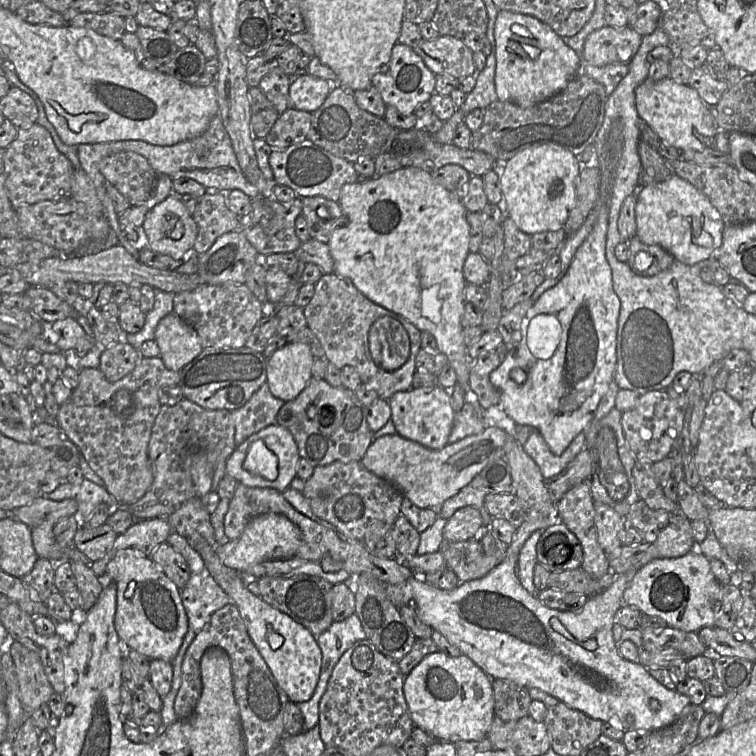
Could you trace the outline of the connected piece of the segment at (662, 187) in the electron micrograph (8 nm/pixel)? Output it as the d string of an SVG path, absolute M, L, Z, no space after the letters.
M679 176L646 184L636 194L635 218L636 237L647 245L659 245L675 260L694 265L702 260L715 257L723 244L726 228L720 213L700 190Z

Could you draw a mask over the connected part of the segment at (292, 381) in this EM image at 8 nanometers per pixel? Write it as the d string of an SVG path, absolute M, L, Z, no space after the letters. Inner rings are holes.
M288 343L267 358L267 385L271 393L285 401L295 399L312 378L312 366L315 357L310 347L304 343Z

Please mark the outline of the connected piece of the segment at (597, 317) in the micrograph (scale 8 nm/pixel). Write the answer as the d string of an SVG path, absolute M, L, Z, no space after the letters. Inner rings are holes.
M614 128L610 135L610 151L602 160L597 156L600 171L598 219L587 238L578 248L562 279L546 290L523 318L521 340L515 347L508 347L502 363L490 374L490 381L500 393L497 407L515 423L535 428L544 438L550 451L562 454L572 440L590 424L601 398L609 390L616 369L616 344L618 317L621 302L613 289L612 271L606 258L608 229L608 191L613 185L620 157L624 151L623 128Z

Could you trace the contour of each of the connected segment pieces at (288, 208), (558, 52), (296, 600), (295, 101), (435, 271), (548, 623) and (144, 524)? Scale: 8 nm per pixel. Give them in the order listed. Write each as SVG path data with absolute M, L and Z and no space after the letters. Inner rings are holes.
M273 197L252 199L252 209L240 218L240 230L261 257L277 253L294 253L302 244L295 232L295 221L302 213L300 197L291 202L279 202Z
M499 10L494 39L495 89L500 101L530 107L563 91L579 75L581 57L550 26L533 16Z
M299 574L291 577L281 575L262 577L257 580L259 595L263 601L290 616L317 637L333 623L330 591L333 584L322 577Z
M308 73L290 77L292 77L289 86L291 107L309 113L313 113L324 103L330 91L340 87L338 79L329 83Z
M402 167L394 172L382 175L382 176L376 176L370 179L359 179L356 182L353 183L347 183L345 184L340 192L340 197L338 200L338 203L342 209L343 214L345 215L345 224L336 228L335 230L333 230L331 237L329 239L328 247L329 247L329 251L331 254L331 257L333 259L334 262L334 273L336 275L338 275L339 277L342 277L343 279L347 279L349 280L356 288L358 291L360 291L365 297L367 297L369 300L371 300L372 302L374 302L377 305L380 305L381 307L390 310L398 315L401 315L402 317L404 317L405 319L407 319L409 322L411 322L415 327L417 327L420 331L423 332L429 332L430 334L432 334L434 336L434 338L436 339L437 342L437 346L438 346L438 351L443 353L447 359L448 359L448 364L454 369L454 371L456 372L457 375L457 385L460 386L460 389L462 389L462 391L464 392L464 399L465 399L465 391L464 389L470 389L469 387L469 368L470 368L470 361L473 360L471 358L468 357L467 355L467 348L464 345L464 341L463 341L463 326L461 324L461 318L462 318L462 314L463 314L463 310L464 310L464 304L465 304L465 298L464 298L464 290L465 287L467 285L465 279L464 279L464 275L463 275L463 265L465 262L466 257L468 256L469 252L469 233L470 233L470 227L469 224L467 222L466 219L466 215L467 215L467 211L465 209L465 207L463 206L463 203L460 199L458 199L455 195L453 195L451 192L449 192L446 188L444 188L443 186L441 186L440 184L438 184L432 177L431 173L424 171L422 169L419 168L415 168L415 167Z
M553 506L552 510L528 512L526 520L517 528L512 541L507 544L503 561L485 576L460 583L453 590L434 587L421 576L411 577L399 584L388 584L386 593L396 607L413 607L423 623L445 636L491 678L509 680L527 688L537 688L569 707L624 732L650 733L672 724L691 704L690 699L660 684L641 663L624 659L618 651L619 643L613 638L612 628L617 611L625 605L624 591L641 567L654 559L684 556L694 549L691 520L682 514L672 515L670 523L660 532L657 540L650 545L639 561L628 571L616 574L613 583L602 592L590 596L579 611L562 612L545 606L536 595L529 593L522 586L517 575L519 553L528 537L536 530L544 530L562 523L556 506Z
M165 517L135 521L126 532L118 535L112 549L104 558L93 562L91 567L95 575L101 578L108 562L118 552L130 549L149 557L159 545L167 543L171 532L171 525Z

